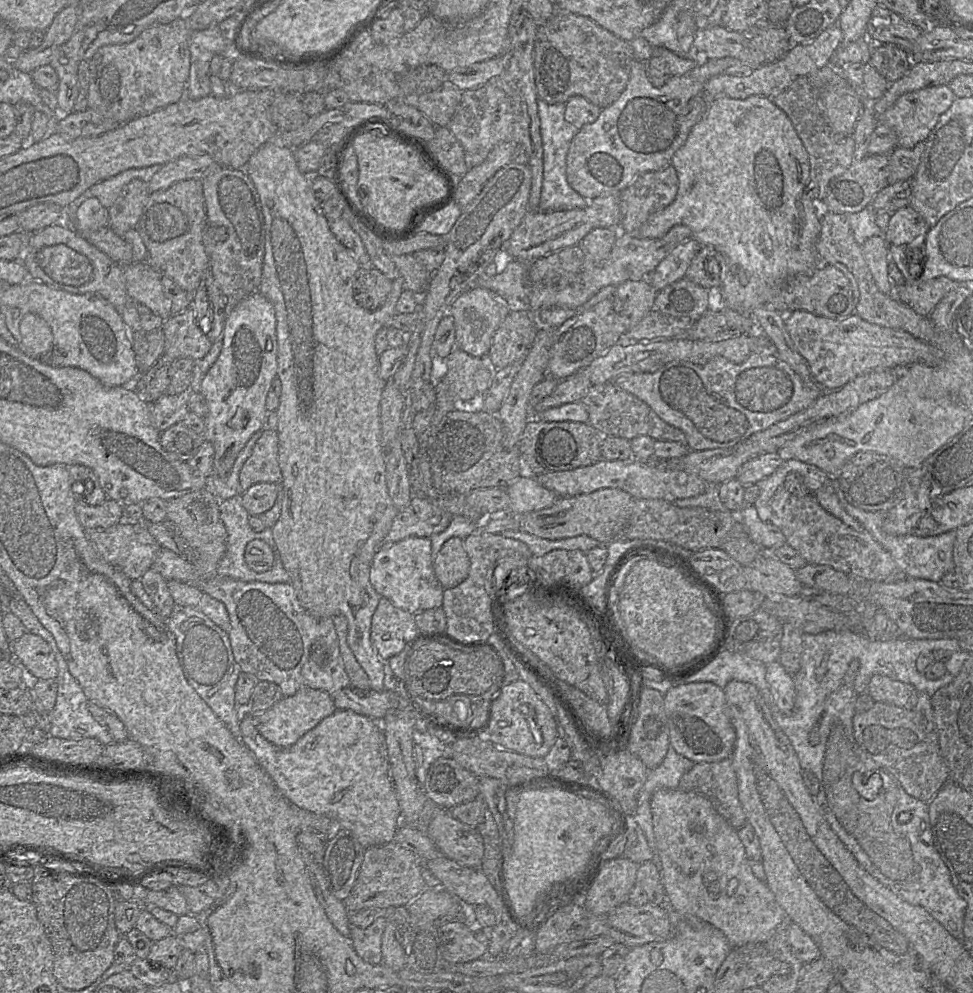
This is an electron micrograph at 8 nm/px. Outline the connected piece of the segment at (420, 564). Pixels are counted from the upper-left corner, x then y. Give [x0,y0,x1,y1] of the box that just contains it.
[369,537,444,614]

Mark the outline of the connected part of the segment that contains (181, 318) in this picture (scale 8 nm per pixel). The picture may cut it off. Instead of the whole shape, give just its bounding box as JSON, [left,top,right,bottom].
[161,305,213,361]

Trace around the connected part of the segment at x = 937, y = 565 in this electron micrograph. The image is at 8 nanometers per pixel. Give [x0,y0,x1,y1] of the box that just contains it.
[834,481,956,582]

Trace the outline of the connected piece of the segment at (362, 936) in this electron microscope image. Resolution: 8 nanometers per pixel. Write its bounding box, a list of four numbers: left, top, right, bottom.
[350,914,387,964]

